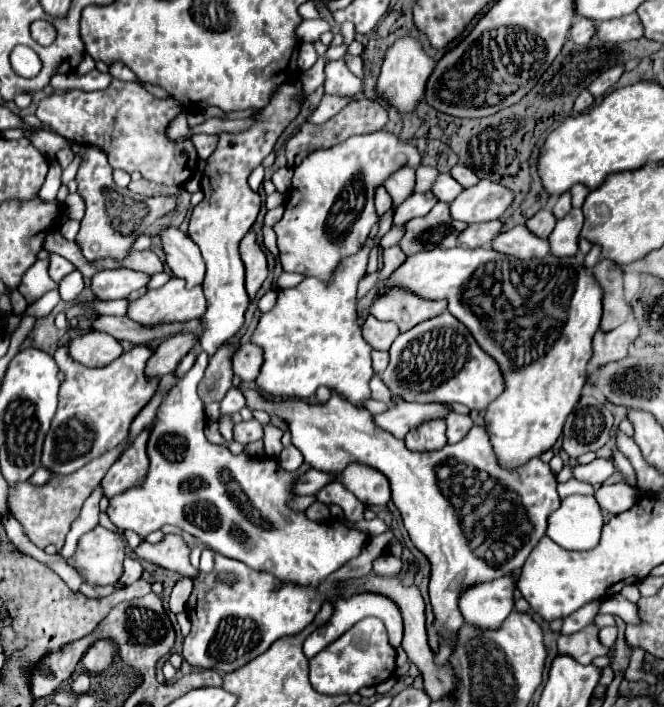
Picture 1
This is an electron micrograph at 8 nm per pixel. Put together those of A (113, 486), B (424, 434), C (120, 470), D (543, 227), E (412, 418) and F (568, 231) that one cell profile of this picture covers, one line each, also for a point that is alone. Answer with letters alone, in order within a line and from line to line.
A C
B
D
E
F

